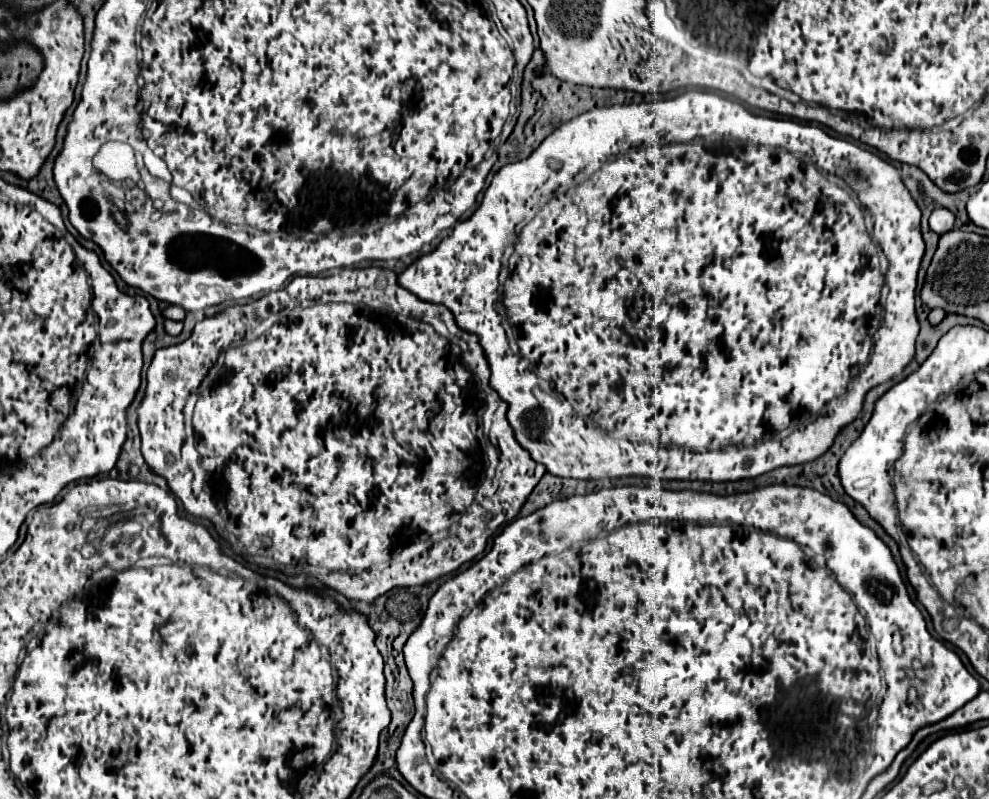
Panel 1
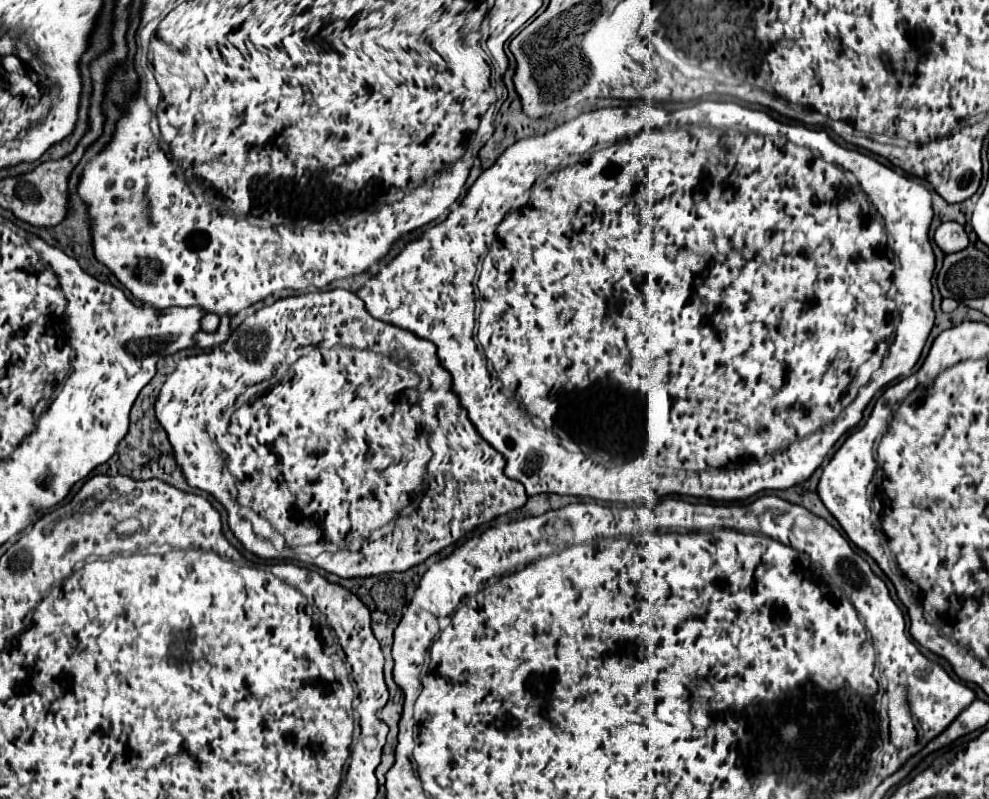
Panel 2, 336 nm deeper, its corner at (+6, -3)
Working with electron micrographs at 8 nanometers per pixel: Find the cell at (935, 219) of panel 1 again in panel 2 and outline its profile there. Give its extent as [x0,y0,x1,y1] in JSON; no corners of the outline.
[934,221,970,253]

